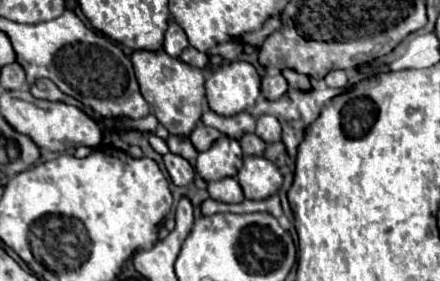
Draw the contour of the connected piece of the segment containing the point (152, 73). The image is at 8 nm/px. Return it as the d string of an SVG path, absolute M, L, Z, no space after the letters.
M162 49L158 51L134 51L130 55L140 93L152 105L154 115L158 121L174 135L190 135L202 115L202 99L204 99L204 71L192 67L188 63L180 63L178 59L170 57Z

